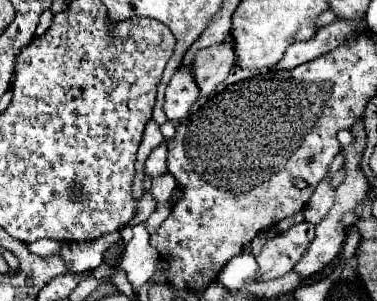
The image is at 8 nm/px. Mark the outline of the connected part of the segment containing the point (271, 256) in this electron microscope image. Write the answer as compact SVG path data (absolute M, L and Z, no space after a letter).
M305 220L301 224L293 224L287 232L281 232L267 240L261 254L257 256L261 280L273 280L291 272L297 260L301 260L301 256L307 252L313 236L315 226Z

